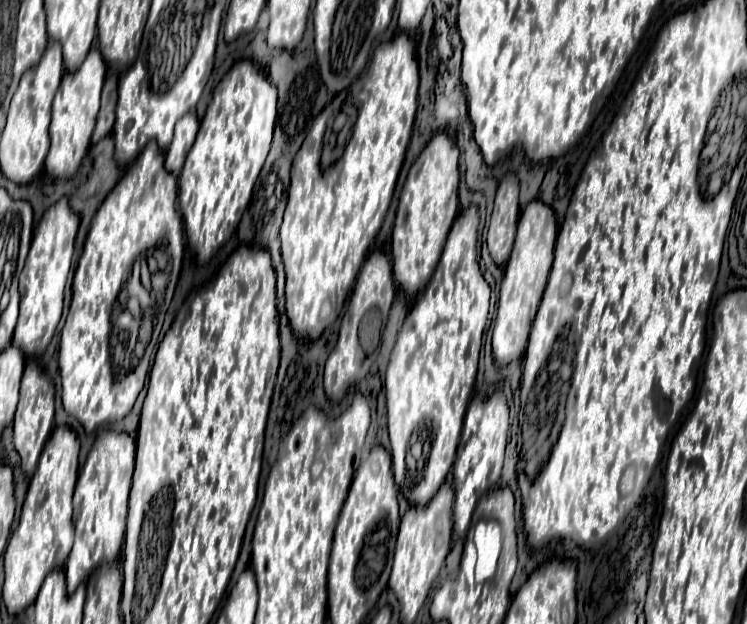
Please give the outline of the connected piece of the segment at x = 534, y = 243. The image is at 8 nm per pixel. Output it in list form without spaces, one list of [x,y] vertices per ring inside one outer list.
[[[541,200],[531,202],[519,218],[515,246],[501,282],[499,312],[497,312],[495,328],[493,328],[493,358],[499,366],[507,366],[513,360],[521,360],[525,354],[531,324],[537,314],[537,308],[551,272],[555,238],[557,238],[557,222],[555,222],[553,210]]]

